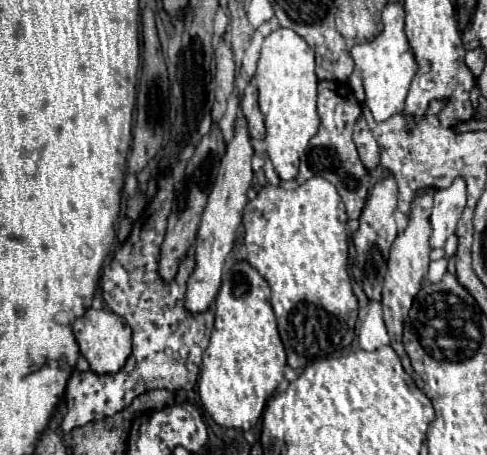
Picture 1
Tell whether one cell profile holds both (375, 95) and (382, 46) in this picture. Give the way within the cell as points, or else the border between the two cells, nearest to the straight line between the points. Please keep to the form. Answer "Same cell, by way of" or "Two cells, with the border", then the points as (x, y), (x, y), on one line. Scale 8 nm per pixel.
Same cell, by way of (382, 70)

